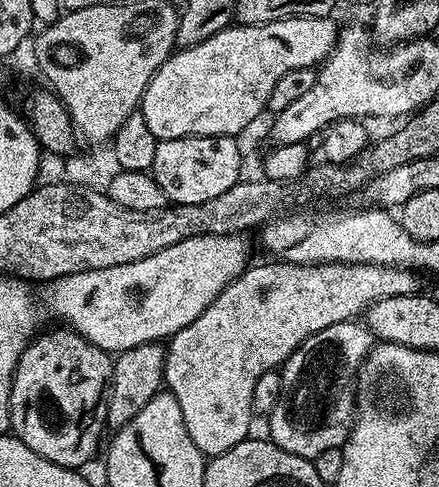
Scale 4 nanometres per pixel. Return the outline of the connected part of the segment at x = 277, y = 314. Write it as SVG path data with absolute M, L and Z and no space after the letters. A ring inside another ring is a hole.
M253 263L251 266L245 268L244 273L242 273L234 283L226 286L226 290L222 290L222 294L218 294L218 298L214 298L214 302L210 306L206 306L206 310L202 310L202 314L198 314L198 318L194 318L194 322L190 322L190 326L178 330L178 334L174 334L167 341L164 354L164 384L166 385L167 391L171 392L173 398L178 402L178 406L182 406L182 418L186 422L186 430L190 434L190 438L194 438L194 446L198 446L198 450L203 452L205 457L211 458L222 454L226 450L238 446L238 442L249 439L251 432L248 431L252 428L252 420L254 421L252 398L254 396L255 383L258 382L258 378L262 378L262 374L279 369L284 361L299 349L300 343L302 343L306 337L318 334L318 330L326 330L326 326L334 326L343 320L356 320L375 300L394 298L395 296L415 296L418 292L418 288L416 288L417 273L406 268L393 268L386 265L374 264L272 263L274 264Z

